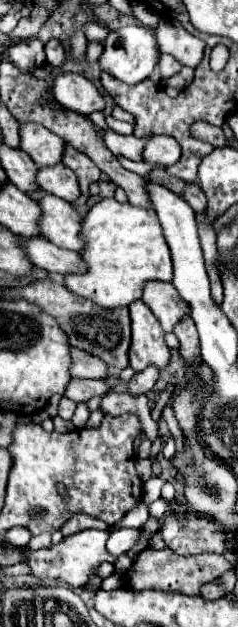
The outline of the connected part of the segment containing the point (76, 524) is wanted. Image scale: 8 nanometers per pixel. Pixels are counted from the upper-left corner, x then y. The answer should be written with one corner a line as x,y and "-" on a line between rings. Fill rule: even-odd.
73,514
63,526
61,526
61,532
63,536
69,536
69,534
75,534
79,530
85,530
85,528
101,528
101,530
107,530
107,524
89,516
89,514

